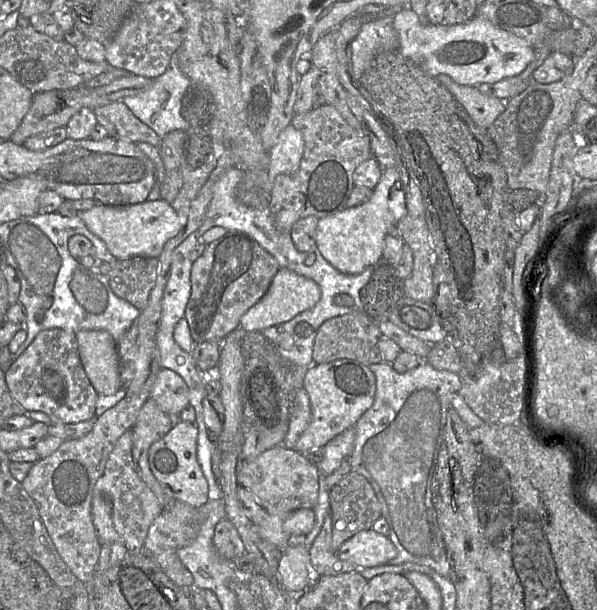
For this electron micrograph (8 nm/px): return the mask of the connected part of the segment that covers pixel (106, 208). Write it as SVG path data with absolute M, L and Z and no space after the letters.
M147 199L125 206L95 205L89 210L79 211L77 216L104 241L109 252L121 260L136 256L158 258L166 242L181 230L181 220L172 204L162 199Z

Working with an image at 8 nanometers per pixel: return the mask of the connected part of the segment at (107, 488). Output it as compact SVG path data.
M126 431L111 451L103 475L97 480L92 498L92 518L102 544L120 542L128 553L143 552L149 527L163 510L155 494L135 471L132 457L133 434Z

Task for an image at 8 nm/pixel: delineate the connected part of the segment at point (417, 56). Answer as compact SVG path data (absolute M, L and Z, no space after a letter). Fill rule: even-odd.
M404 6L394 14L393 25L399 36L398 51L406 58L413 60L426 73L433 77L446 74L458 84L477 86L481 83L497 82L501 79L517 76L534 60L533 48L526 40L495 27L490 21L478 13L471 20L454 25L425 25L419 16L408 6Z

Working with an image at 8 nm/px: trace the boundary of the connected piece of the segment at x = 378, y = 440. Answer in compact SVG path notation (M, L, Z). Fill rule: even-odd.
M421 361L416 368L402 374L386 362L372 364L369 368L376 379L375 397L372 406L354 425L354 448L350 455L351 471L368 480L381 505L382 517L389 527L388 538L397 549L397 556L389 565L416 563L431 568L443 577L449 577L447 552L431 499L431 484L443 442L447 414L450 409L454 409L461 420L471 428L480 427L485 422L471 410L460 394L461 380L456 373L437 370L426 361Z

